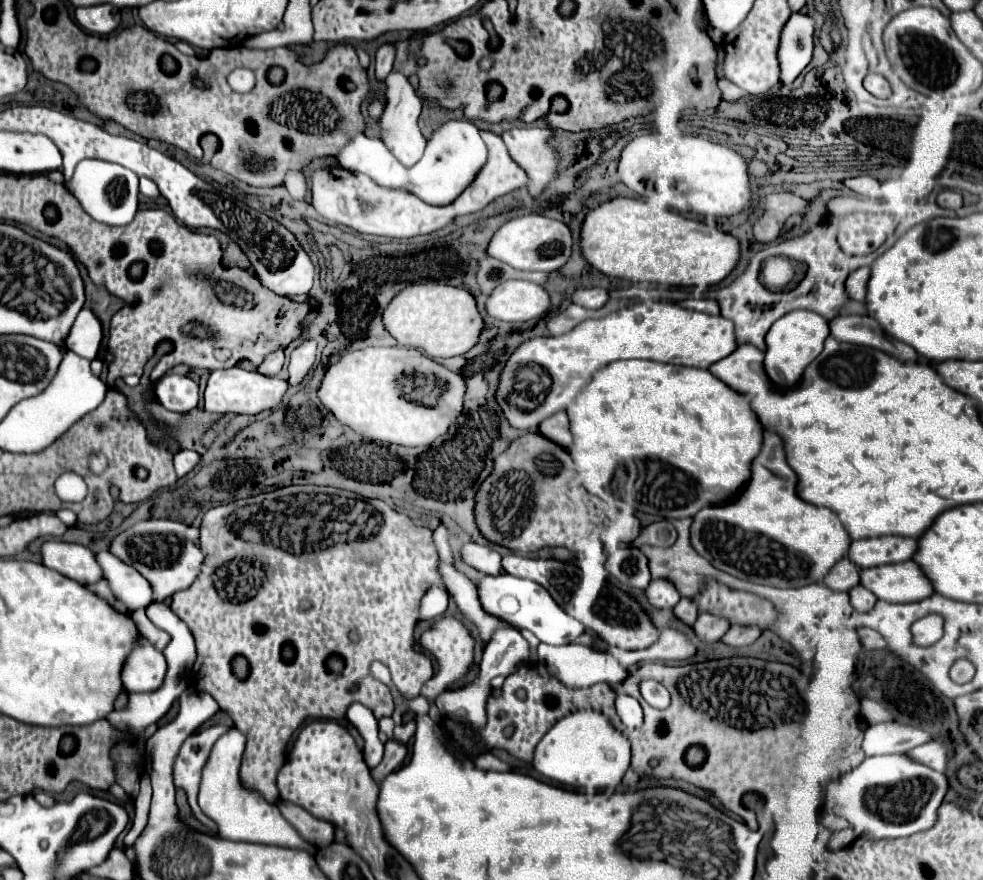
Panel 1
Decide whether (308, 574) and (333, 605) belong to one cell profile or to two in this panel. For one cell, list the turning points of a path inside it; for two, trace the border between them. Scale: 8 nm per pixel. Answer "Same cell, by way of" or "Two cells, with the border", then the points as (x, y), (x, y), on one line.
Same cell, by way of (325, 589)

